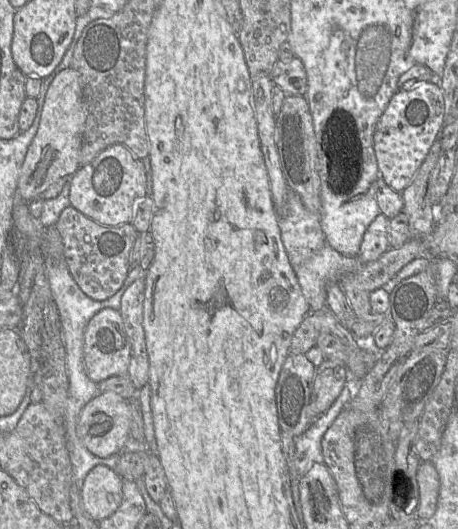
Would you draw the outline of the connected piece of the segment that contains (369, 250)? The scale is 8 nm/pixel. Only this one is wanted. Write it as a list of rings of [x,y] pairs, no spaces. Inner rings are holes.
[[[381,213],[369,225],[356,256],[360,261],[367,263],[376,260],[390,248],[387,236],[388,222],[389,218]]]

